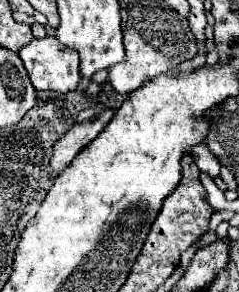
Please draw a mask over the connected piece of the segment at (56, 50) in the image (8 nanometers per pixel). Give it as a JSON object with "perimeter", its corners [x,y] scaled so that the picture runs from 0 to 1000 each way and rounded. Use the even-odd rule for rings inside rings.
{"perimeter":[[[142,130],[126,151],[84,171],[84,199],[117,247],[117,267],[151,308],[226,308],[226,315],[310,315],[335,281],[326,185],[276,158],[251,158],[234,130]]]}

